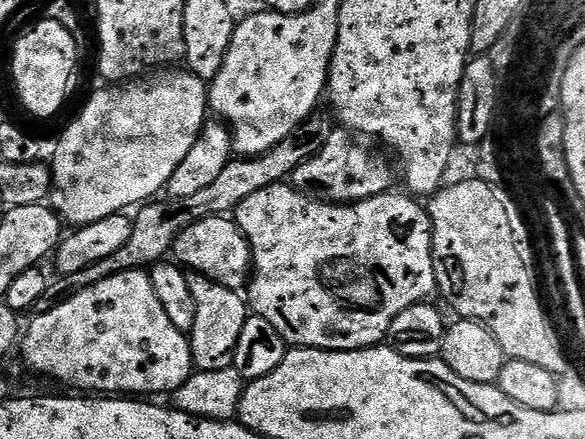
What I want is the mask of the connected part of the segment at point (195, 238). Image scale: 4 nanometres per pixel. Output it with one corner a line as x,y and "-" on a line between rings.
231,216
207,217
182,231
172,244
175,260
185,270
201,273
222,287
240,291
249,284
252,275
252,248

